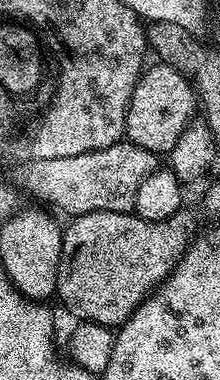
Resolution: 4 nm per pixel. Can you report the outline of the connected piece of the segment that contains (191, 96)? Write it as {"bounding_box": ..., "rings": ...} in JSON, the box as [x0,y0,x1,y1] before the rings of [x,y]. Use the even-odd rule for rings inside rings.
{"bounding_box":[126,62,197,154],"rings":[[[155,62],[140,75],[127,111],[126,139],[156,154],[169,154],[177,146],[177,138],[197,116],[197,93],[192,81],[172,64]]]}

